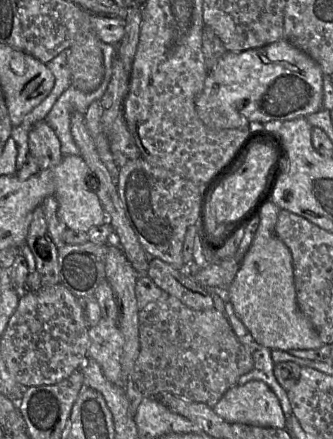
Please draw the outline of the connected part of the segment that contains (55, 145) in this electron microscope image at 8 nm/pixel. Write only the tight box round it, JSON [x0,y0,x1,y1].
[28,120,63,171]

